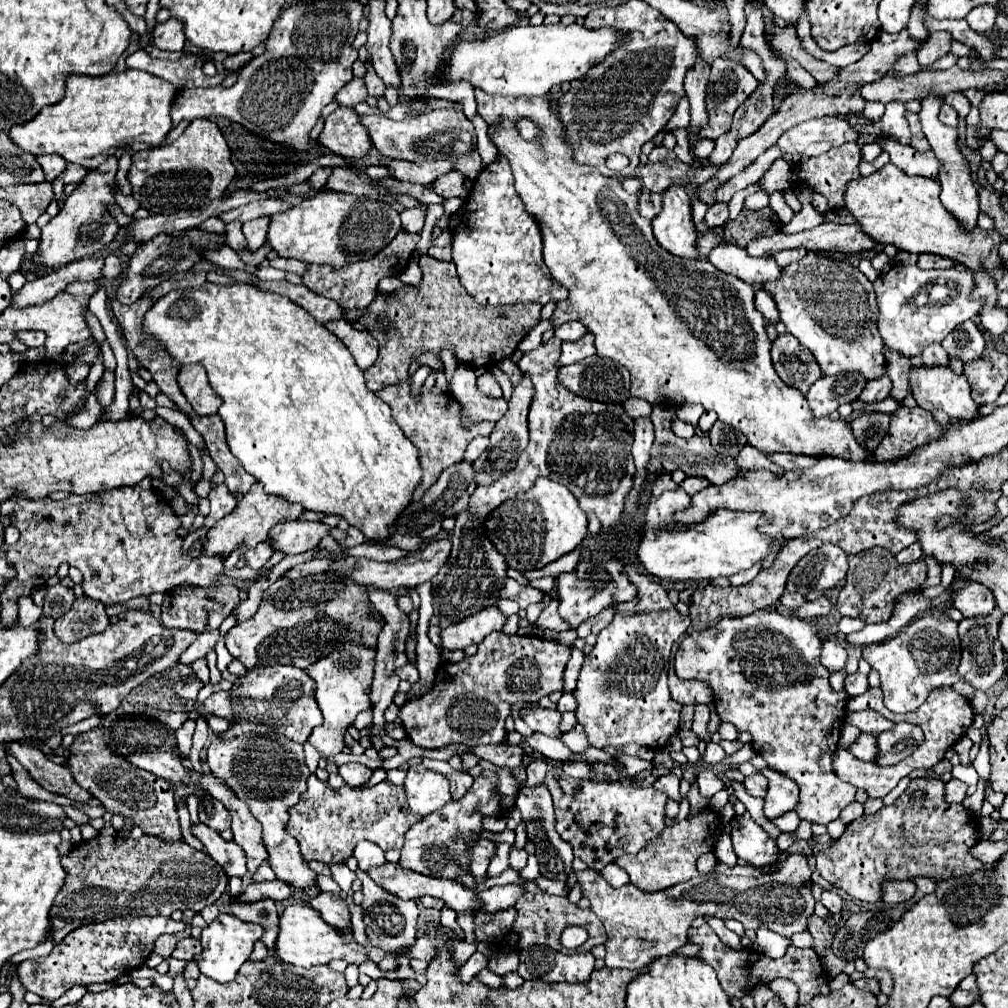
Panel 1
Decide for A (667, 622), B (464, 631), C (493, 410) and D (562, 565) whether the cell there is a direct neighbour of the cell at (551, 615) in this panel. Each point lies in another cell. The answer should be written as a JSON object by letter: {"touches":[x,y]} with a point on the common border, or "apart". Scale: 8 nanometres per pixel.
{"A":"apart","B":"apart","C":"apart","D":"apart"}

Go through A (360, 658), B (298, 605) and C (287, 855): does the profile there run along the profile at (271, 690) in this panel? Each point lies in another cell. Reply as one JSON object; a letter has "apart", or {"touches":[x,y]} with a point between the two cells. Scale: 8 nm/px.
{"A":{"touches":[316,702]},"B":{"touches":[277,664]},"C":{"touches":[263,733]}}

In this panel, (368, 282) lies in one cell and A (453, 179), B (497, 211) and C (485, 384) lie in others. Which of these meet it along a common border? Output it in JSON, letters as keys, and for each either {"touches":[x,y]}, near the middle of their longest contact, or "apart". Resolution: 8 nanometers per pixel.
{"A":"apart","B":"apart","C":"apart"}

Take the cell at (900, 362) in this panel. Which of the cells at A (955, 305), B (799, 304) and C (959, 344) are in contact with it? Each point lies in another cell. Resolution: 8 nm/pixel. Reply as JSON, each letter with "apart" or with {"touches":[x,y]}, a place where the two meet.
{"A":{"touches":[899,352]},"B":{"touches":[885,361]},"C":"apart"}

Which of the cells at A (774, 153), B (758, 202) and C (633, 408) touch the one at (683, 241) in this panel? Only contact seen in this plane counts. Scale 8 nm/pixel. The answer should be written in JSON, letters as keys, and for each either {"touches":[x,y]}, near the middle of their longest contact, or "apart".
{"A":"apart","B":"apart","C":"apart"}

